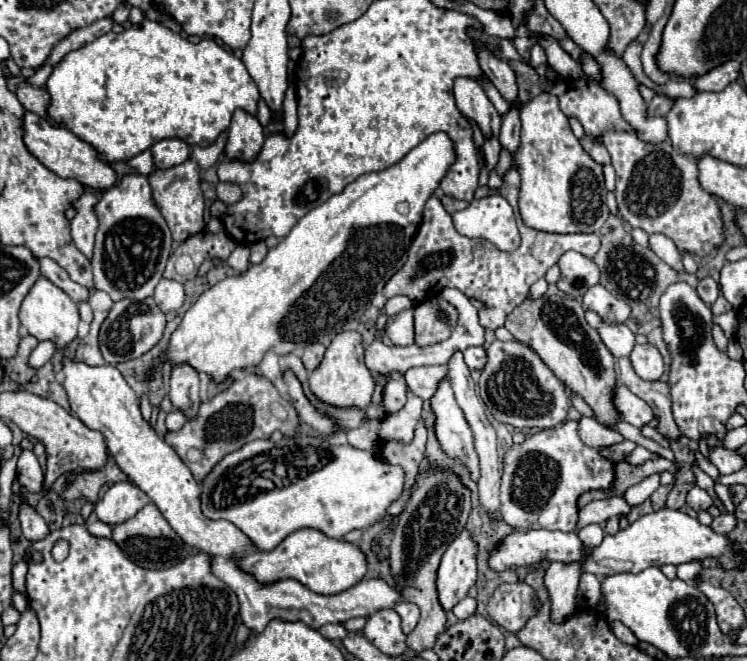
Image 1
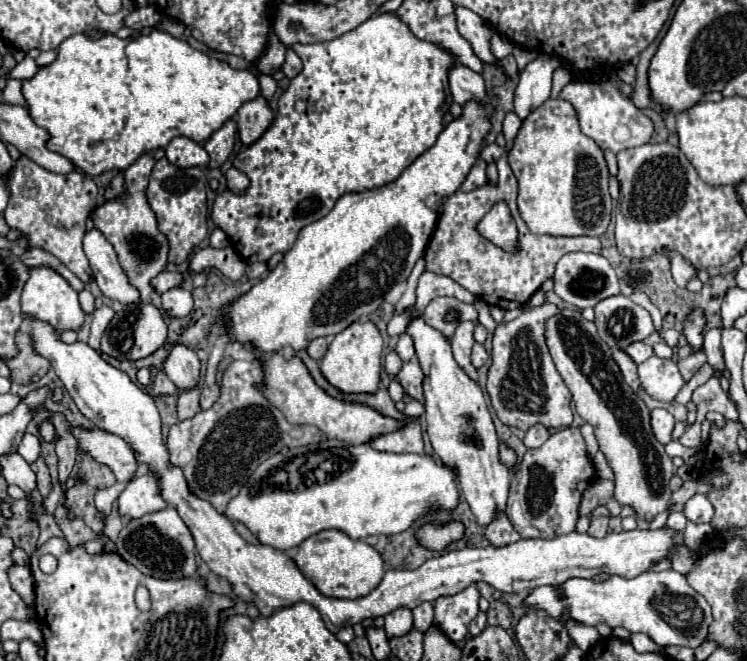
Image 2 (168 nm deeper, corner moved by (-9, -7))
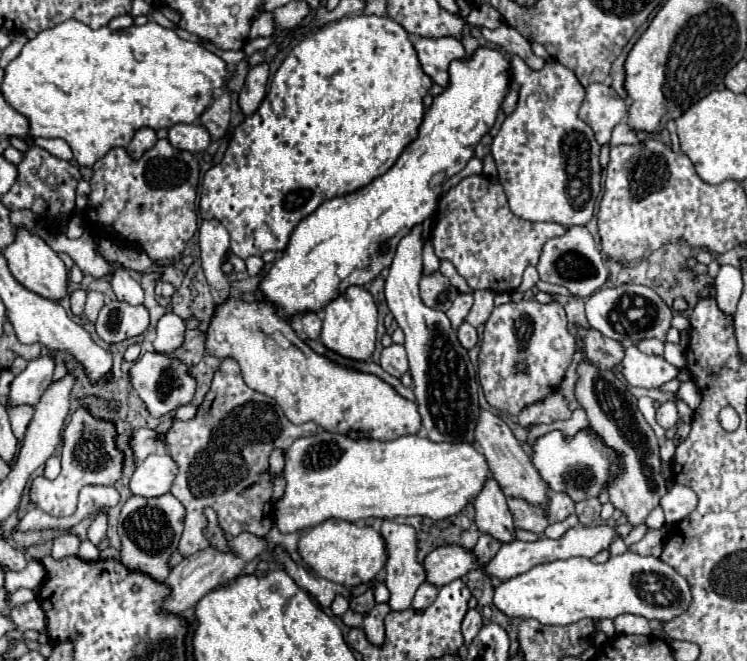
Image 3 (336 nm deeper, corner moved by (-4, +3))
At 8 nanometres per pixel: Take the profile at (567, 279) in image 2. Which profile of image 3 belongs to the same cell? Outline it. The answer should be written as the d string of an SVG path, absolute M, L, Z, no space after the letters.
M571 226L567 230L567 234L563 234L559 238L551 238L543 246L543 252L541 252L541 258L537 264L537 272L543 282L565 286L565 288L569 288L569 292L573 292L579 298L591 296L609 280L609 270L607 270L605 258L601 254L601 250L595 246L595 240L591 238L591 234L587 232L585 226Z

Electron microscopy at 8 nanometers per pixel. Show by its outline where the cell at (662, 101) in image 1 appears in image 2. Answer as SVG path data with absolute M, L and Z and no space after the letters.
M578 80L578 82L568 82L562 92L560 98L568 100L574 110L578 112L578 120L580 120L580 130L590 136L602 150L610 150L610 152L620 152L624 148L632 148L632 146L642 146L650 140L654 128L652 122L642 114L642 110L638 110L626 96L622 96L610 82L586 82L586 80Z

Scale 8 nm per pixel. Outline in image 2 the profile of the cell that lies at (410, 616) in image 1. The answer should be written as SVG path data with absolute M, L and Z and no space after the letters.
M422 602L412 612L414 612L414 628L420 632L426 632L434 620L434 606L430 602Z

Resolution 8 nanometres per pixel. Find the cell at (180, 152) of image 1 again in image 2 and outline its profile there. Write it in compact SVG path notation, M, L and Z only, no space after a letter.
M178 136L166 146L166 158L180 168L188 166L204 168L208 164L208 152L204 150L204 146L186 136Z

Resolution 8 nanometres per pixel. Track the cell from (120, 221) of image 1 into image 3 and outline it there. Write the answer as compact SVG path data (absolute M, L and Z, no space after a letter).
M141 128L141 130L133 136L133 140L129 142L127 152L129 152L129 156L131 156L133 160L139 160L139 158L143 156L143 152L147 152L155 142L157 142L155 132L153 132L151 128Z

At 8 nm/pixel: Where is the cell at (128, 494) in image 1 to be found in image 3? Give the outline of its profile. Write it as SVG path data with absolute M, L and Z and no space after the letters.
M167 454L147 456L133 472L129 488L143 498L157 498L171 490L175 478L175 462Z

